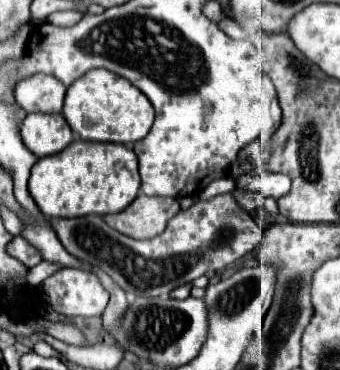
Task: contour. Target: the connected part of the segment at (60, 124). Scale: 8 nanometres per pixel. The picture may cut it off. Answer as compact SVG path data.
M62 113L26 115L26 119L22 121L22 127L20 127L20 135L22 135L24 145L36 157L60 153L74 139L74 133Z

